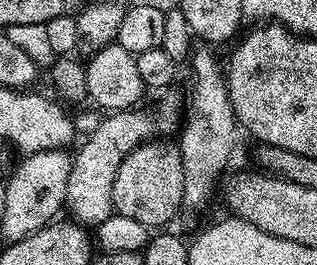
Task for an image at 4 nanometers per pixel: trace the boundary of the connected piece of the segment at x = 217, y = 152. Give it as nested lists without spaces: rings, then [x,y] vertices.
[[[205,45],[200,47],[192,52],[189,59],[191,93],[185,125],[181,131],[181,139],[179,138],[177,143],[183,157],[182,206],[186,212],[201,210],[212,197],[217,179],[233,151],[235,133],[239,131],[222,64],[220,67],[212,48]]]

